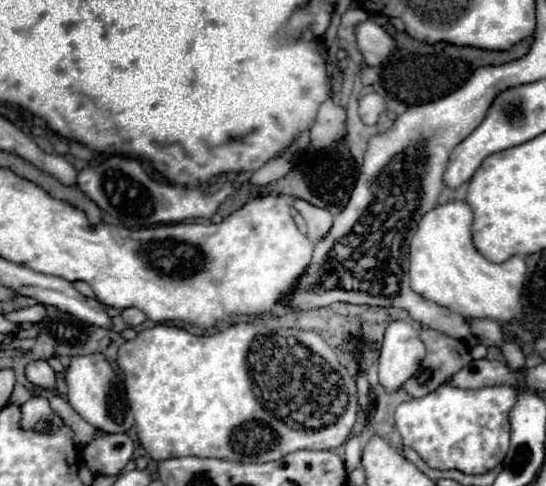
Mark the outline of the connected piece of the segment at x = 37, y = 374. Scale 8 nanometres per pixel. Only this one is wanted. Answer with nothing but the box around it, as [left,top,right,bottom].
[25,361,55,389]

